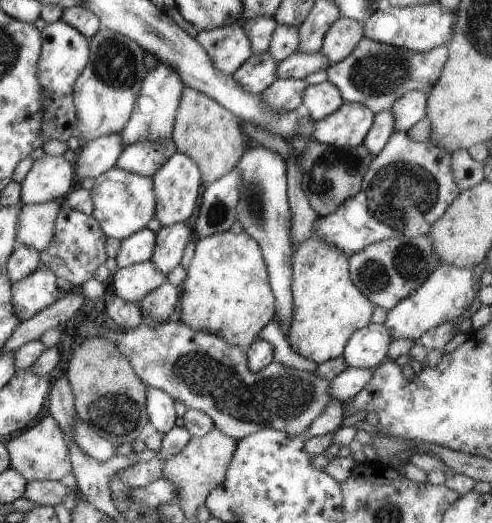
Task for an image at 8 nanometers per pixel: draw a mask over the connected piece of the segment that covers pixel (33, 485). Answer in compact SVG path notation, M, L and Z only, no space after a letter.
M32 480L26 485L24 499L32 501L36 506L52 506L64 502L68 493L77 492L74 487L66 487L59 480Z

